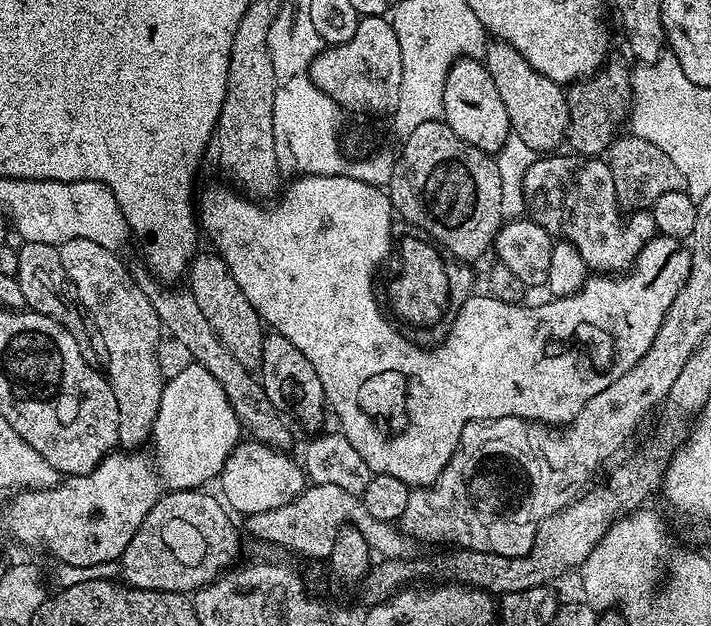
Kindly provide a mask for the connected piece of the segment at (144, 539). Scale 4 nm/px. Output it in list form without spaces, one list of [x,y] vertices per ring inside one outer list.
[[[192,488],[162,496],[126,546],[123,583],[142,590],[195,594],[225,575],[240,556],[240,532],[232,525],[229,509],[216,500],[208,490]]]

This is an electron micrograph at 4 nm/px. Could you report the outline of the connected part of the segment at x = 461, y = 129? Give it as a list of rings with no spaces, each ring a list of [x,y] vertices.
[[[465,58],[453,62],[451,70],[446,74],[446,88],[442,90],[442,106],[444,107],[442,119],[450,126],[450,130],[454,130],[454,134],[462,138],[462,142],[483,152],[497,153],[512,131],[510,118],[506,118],[506,106],[502,103],[490,74],[479,59]]]

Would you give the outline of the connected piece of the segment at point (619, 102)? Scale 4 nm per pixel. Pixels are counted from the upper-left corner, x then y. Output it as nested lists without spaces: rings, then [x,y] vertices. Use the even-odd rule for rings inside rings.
[[[616,54],[609,55],[603,66],[592,76],[577,80],[567,89],[568,135],[566,144],[575,155],[596,158],[607,153],[620,127],[625,127],[632,110],[632,68],[629,61]]]

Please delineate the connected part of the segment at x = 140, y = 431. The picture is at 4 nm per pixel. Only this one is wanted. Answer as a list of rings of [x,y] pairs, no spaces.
[[[74,238],[59,245],[59,249],[62,270],[66,270],[76,287],[81,308],[102,334],[108,384],[114,390],[114,402],[118,402],[119,447],[143,449],[152,439],[166,383],[165,373],[160,373],[162,329],[158,314],[117,253],[106,250],[106,246],[98,246],[98,242],[90,242],[90,238]]]

